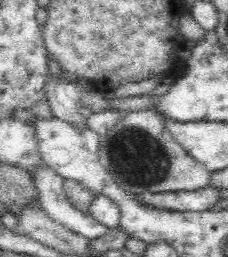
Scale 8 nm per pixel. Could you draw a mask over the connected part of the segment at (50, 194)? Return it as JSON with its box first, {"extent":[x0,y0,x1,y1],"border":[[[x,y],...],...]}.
{"extent":[30,168,109,241],"border":[[[49,168],[33,170],[30,174],[39,190],[41,209],[49,214],[52,221],[89,241],[107,233],[109,228],[98,223],[89,212],[73,207],[63,189],[64,177]]]}

